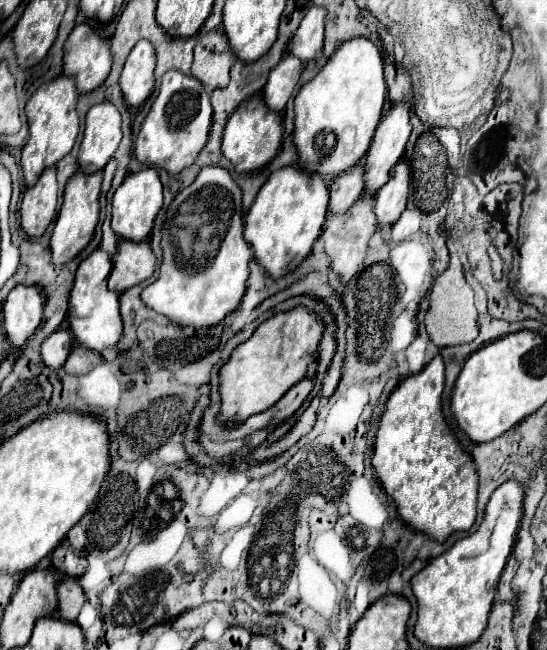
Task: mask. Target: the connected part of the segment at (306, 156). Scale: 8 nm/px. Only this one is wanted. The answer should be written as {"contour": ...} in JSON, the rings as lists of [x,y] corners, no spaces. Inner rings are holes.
{"contour":[[[352,38],[344,42],[326,66],[300,88],[294,100],[294,144],[300,156],[300,166],[306,172],[316,172],[326,180],[334,180],[370,148],[370,140],[382,118],[386,102],[386,82],[382,76],[382,56],[368,38]],[[330,136],[334,136],[330,152]]]}

